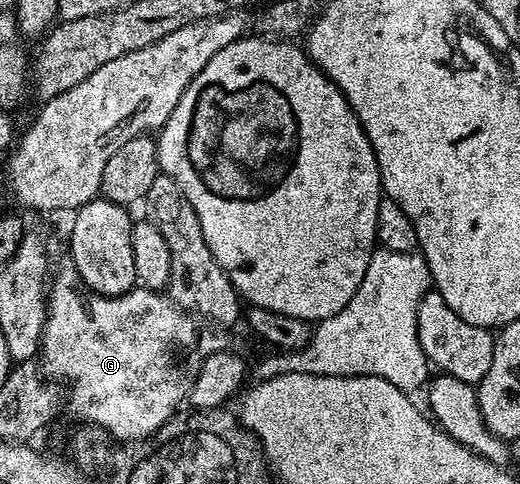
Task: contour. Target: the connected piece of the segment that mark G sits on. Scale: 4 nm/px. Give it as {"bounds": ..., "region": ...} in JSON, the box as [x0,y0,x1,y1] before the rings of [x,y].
{"bounds":[39,258,198,442],"region":[[[65,258],[52,273],[45,314],[39,367],[50,381],[65,384],[69,391],[69,412],[77,422],[103,428],[117,442],[144,442],[186,403],[186,389],[177,388],[178,374],[161,372],[161,369],[168,359],[178,355],[180,348],[189,348],[196,342],[198,321],[174,304],[168,295],[135,286],[122,296],[101,296],[83,283],[72,259]]]}

